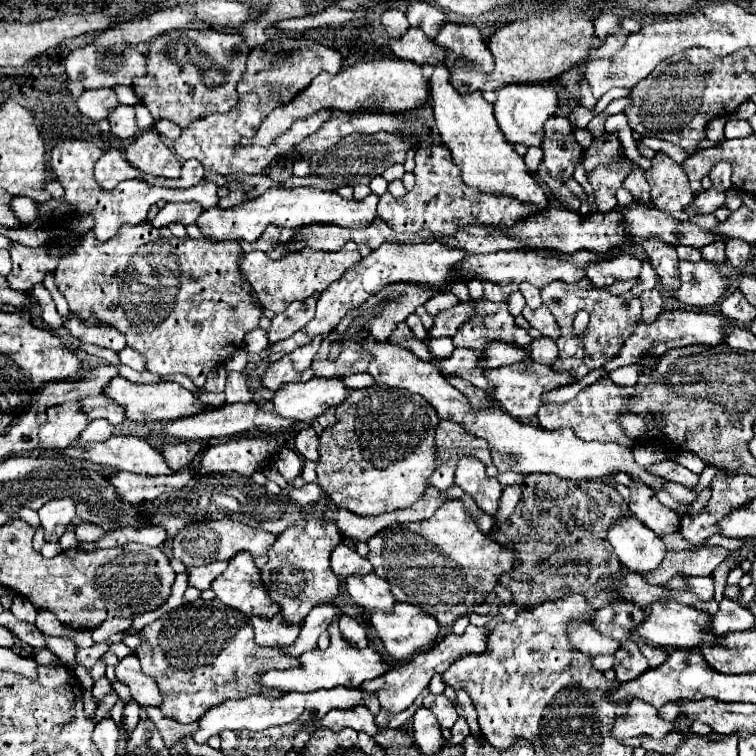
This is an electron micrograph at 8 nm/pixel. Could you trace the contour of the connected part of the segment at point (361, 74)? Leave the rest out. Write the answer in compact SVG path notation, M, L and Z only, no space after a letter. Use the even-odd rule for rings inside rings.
M400 59L362 61L362 63L356 63L354 67L342 69L338 75L320 73L320 77L316 77L316 81L312 81L312 85L304 93L296 95L288 105L274 109L264 119L258 133L252 139L244 139L242 145L270 145L278 135L290 129L296 119L308 117L320 111L322 107L344 111L344 113L360 113L370 109L398 113L398 111L422 107L426 99L428 99L428 81L424 79L422 65L416 65L412 61L400 61Z

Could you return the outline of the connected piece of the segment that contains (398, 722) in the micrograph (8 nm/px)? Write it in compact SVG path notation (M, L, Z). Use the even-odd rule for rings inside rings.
M426 687L426 689L422 691L422 693L415 699L414 703L408 709L406 709L406 711L402 711L402 713L394 713L394 715L390 717L390 727L400 729L400 727L408 725L416 710L422 706L424 697L426 697L426 695L429 693L428 687Z

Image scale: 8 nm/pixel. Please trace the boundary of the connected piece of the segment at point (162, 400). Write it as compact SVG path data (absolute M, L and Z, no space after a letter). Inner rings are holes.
M114 377L108 387L104 389L104 395L116 399L120 405L126 407L126 417L130 421L146 423L146 421L176 421L182 417L196 415L200 411L206 411L208 405L198 399L198 395L190 393L188 389L180 387L178 383L166 381L166 383L154 383L154 385L142 385L142 383L130 383L122 377Z

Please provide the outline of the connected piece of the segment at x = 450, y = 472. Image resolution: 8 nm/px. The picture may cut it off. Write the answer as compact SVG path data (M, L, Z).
M440 421L436 427L436 457L438 467L430 475L428 485L438 487L438 479L442 479L440 487L450 487L454 483L454 471L460 457L472 455L478 457L484 465L492 463L490 449L486 441L480 441L476 437L468 437L460 425L452 425L452 421Z

